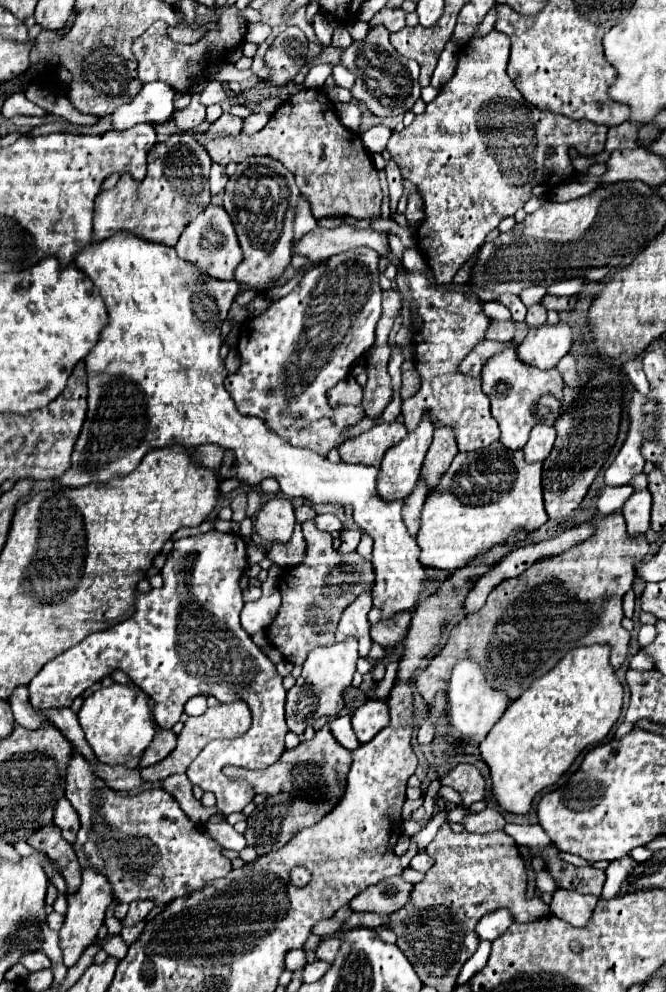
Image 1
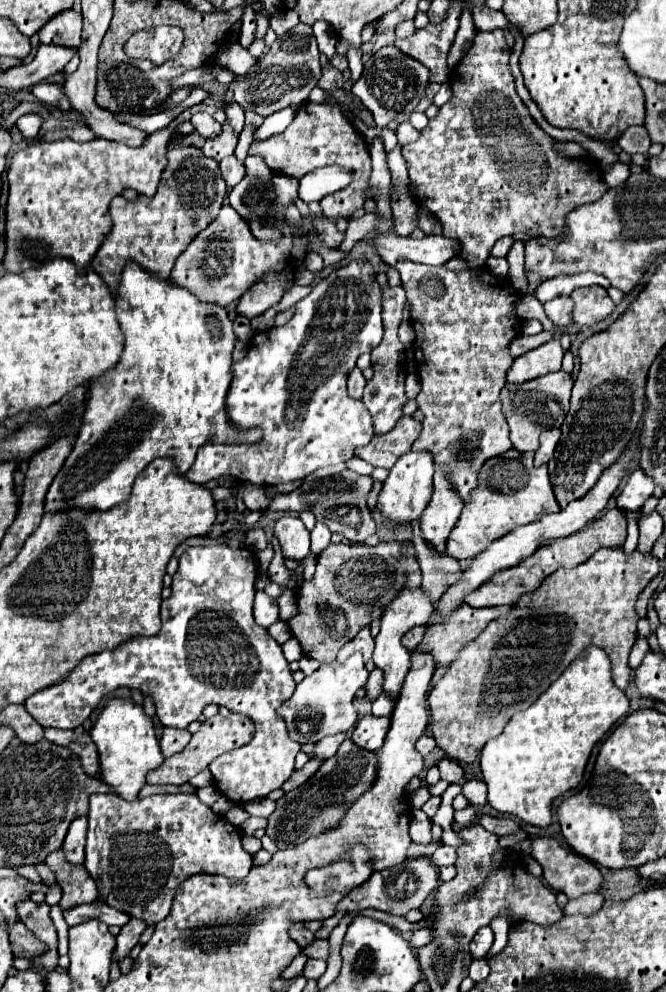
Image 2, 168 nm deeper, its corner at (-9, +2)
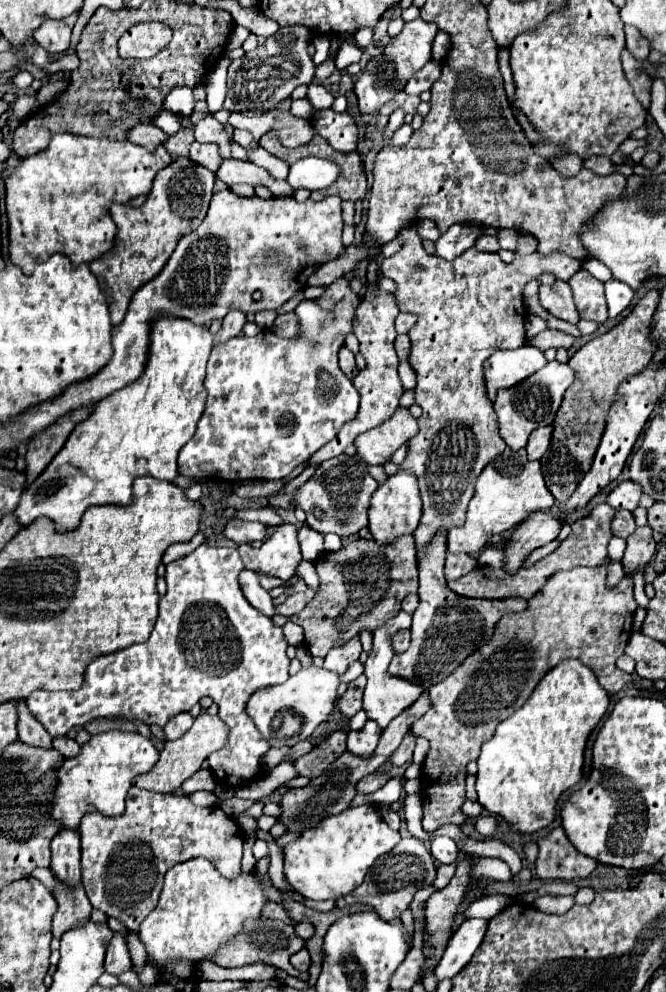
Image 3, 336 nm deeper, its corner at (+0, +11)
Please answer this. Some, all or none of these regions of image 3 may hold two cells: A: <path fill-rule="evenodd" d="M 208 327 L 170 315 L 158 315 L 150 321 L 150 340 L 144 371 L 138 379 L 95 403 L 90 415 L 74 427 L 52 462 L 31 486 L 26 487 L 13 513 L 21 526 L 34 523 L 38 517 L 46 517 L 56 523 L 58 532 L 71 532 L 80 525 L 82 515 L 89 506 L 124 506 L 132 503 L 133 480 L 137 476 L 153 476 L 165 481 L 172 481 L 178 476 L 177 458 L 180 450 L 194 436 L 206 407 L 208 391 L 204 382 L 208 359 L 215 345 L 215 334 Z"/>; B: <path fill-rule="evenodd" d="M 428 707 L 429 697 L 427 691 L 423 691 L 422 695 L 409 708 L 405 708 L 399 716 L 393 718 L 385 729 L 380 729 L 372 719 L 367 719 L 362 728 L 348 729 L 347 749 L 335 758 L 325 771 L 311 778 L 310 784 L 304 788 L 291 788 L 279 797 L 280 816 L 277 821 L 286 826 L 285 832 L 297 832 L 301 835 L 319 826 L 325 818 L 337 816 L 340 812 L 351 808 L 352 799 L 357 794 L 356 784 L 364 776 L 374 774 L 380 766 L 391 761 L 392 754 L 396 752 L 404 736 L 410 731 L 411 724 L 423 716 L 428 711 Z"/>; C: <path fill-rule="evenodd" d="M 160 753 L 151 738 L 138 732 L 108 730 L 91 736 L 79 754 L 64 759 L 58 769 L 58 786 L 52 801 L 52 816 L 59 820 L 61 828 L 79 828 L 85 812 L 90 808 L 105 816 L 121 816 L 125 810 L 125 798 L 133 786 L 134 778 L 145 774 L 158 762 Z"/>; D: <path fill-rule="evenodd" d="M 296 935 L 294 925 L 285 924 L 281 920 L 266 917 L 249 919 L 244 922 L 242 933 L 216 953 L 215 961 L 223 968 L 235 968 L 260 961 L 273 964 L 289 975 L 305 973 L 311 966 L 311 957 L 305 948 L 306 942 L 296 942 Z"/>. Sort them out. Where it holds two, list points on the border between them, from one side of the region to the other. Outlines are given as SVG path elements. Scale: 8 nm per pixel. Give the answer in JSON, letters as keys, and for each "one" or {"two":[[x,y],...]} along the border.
{"A":"one","B":{"two":[[383,729],[371,754],[359,756],[347,749]]},"C":"one","D":{"two":[[304,948],[299,949],[288,960],[288,963],[298,972]]}}

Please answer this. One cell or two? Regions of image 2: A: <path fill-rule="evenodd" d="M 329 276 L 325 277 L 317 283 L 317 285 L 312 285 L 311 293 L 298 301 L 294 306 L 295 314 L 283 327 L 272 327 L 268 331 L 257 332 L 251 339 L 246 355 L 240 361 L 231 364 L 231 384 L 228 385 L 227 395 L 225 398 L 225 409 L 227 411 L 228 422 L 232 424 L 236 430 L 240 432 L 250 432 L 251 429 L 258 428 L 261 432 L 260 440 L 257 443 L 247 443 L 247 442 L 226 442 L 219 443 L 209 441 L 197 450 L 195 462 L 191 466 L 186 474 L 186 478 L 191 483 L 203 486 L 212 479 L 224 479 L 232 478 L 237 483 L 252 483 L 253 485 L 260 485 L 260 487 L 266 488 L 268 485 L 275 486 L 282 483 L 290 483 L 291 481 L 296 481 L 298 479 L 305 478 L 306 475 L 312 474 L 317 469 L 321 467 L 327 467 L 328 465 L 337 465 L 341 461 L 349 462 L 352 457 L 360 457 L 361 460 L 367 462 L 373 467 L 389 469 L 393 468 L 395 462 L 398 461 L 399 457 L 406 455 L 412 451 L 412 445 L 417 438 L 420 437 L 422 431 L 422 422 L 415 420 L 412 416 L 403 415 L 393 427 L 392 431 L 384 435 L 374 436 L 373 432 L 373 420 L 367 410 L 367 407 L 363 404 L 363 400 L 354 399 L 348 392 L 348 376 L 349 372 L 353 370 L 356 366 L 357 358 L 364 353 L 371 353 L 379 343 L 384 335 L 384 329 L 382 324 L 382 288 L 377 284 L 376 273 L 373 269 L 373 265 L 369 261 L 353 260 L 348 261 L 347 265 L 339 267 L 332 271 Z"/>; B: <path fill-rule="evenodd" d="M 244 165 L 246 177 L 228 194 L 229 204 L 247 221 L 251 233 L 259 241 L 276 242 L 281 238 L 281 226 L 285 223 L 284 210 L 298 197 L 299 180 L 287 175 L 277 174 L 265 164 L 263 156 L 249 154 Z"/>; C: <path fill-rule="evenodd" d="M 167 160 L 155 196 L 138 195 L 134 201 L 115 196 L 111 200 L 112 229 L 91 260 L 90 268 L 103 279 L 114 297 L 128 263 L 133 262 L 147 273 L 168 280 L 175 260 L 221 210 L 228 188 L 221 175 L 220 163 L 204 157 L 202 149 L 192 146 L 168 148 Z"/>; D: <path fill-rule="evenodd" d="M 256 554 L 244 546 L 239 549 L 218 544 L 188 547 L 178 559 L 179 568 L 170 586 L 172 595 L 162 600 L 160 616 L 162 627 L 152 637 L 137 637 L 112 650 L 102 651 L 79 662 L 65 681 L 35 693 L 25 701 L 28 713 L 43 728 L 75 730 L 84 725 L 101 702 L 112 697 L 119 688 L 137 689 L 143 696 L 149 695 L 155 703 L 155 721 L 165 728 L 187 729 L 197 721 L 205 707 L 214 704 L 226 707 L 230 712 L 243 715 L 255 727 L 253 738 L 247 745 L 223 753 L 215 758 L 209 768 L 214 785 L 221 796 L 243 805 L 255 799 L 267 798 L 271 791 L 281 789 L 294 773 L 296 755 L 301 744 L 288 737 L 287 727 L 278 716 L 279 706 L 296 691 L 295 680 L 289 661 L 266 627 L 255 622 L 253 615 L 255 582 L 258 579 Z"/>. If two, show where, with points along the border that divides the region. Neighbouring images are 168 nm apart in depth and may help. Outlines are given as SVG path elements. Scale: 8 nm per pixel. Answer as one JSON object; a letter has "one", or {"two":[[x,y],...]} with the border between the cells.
{"A":{"two":[[374,436],[367,444],[359,446],[353,452],[354,455]]},"B":"one","C":"one","D":"one"}

